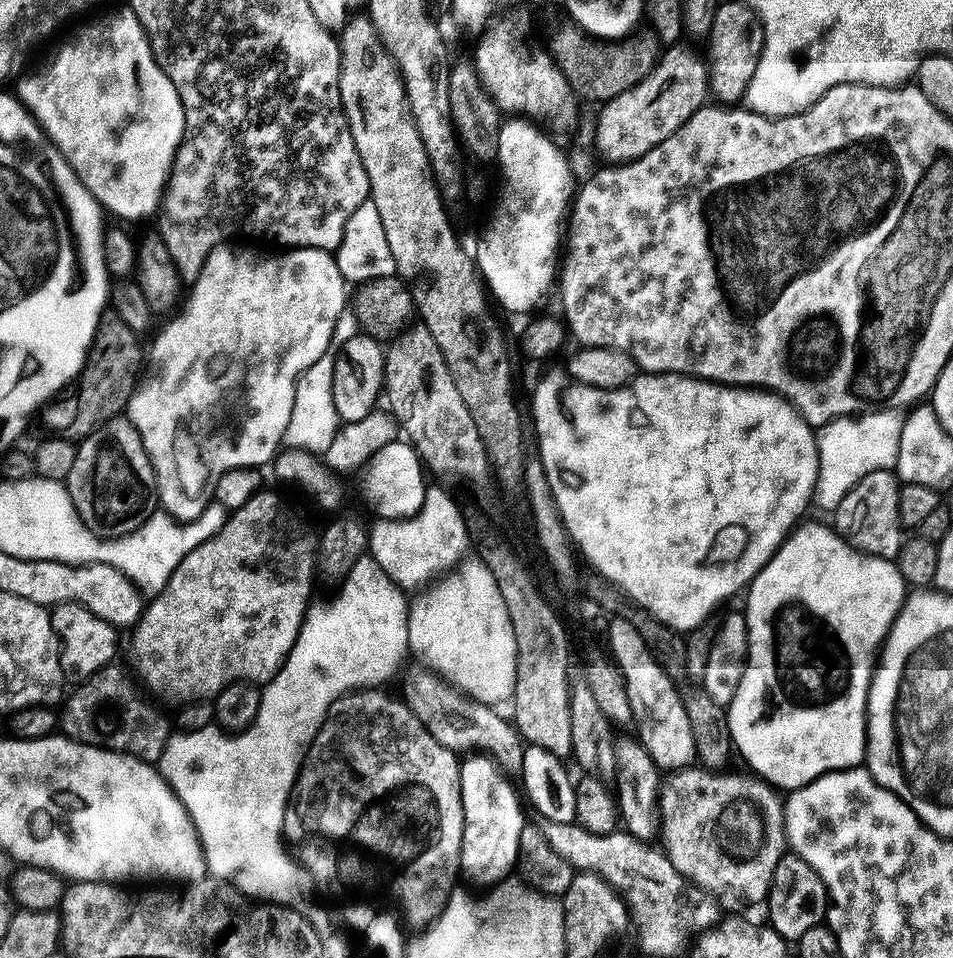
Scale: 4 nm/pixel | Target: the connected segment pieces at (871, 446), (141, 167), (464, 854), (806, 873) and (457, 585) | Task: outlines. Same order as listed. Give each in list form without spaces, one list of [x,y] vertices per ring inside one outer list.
[[[882,408],[863,414],[840,416],[823,425],[816,438],[820,465],[816,475],[815,503],[835,510],[850,489],[866,478],[866,474],[874,474],[874,470],[895,469],[905,419],[903,411]]]
[[[131,6],[116,8],[113,12],[108,12],[105,16],[100,16],[97,20],[92,20],[89,24],[84,24],[56,53],[52,56],[52,61],[44,62],[39,65],[44,72],[44,78],[48,78],[48,86],[44,90],[44,78],[40,80],[40,116],[36,119],[37,124],[44,132],[45,136],[52,141],[64,156],[64,160],[76,171],[76,177],[90,190],[90,194],[98,201],[101,209],[113,212],[116,216],[121,216],[124,220],[138,220],[143,215],[155,217],[161,206],[168,173],[172,166],[172,159],[176,156],[176,149],[180,147],[181,140],[186,135],[184,127],[184,107],[178,98],[178,90],[170,82],[167,74],[160,69],[158,62],[152,53],[152,47],[148,45],[148,35],[138,22]]]
[[[491,759],[464,760],[460,765],[460,793],[462,794],[462,806],[464,807],[464,833],[462,834],[462,846],[460,847],[460,872],[468,875],[476,884],[488,884],[496,886],[505,879],[504,876],[511,868],[515,869],[518,857],[522,851],[520,835],[525,830],[526,821],[520,813],[521,797],[508,785],[508,779],[499,767]]]
[[[785,854],[781,856],[778,866],[774,866],[772,881],[768,887],[767,923],[785,942],[798,942],[806,930],[824,924],[828,915],[828,887],[818,878],[814,866],[801,856]]]
[[[478,558],[465,559],[455,565],[447,574],[441,575],[433,588],[431,586],[425,587],[420,597],[415,601],[411,601],[408,609],[408,647],[413,653],[417,652],[422,659],[425,660],[427,667],[431,669],[437,676],[444,677],[449,684],[454,688],[460,689],[465,697],[471,698],[479,703],[487,704],[489,706],[499,705],[499,700],[504,700],[513,695],[516,690],[516,643],[514,642],[514,630],[510,626],[510,614],[506,614],[506,602],[502,602],[502,594],[498,594],[498,582],[494,582],[494,574],[490,574],[483,562]]]

